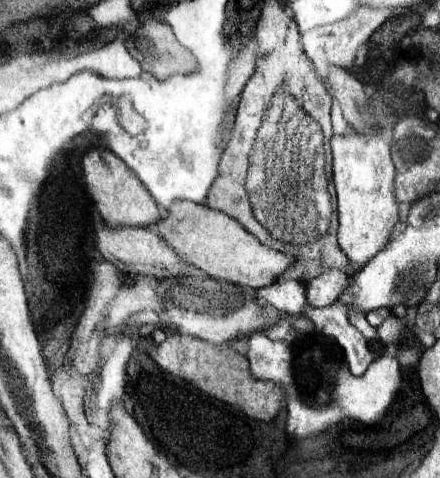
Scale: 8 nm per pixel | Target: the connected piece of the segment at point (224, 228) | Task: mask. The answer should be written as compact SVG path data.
M177 201L167 217L157 223L157 233L179 255L187 257L191 265L195 265L209 277L235 285L247 285L253 289L275 283L295 263L295 255L265 247L229 215L223 215L221 211L211 211L209 207L191 201Z

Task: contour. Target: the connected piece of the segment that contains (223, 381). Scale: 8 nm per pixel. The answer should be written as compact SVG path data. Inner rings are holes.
M169 333L167 339L155 347L151 357L161 369L185 379L187 383L199 387L219 401L237 405L253 419L273 421L285 409L285 391L281 391L277 383L255 381L249 373L247 357L233 347L219 347L213 343L205 343L203 339L193 339L191 335Z

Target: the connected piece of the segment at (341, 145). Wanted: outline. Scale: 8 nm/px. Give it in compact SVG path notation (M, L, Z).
M353 129L343 135L343 137L333 137L331 139L331 151L333 151L333 183L335 183L335 189L337 189L337 215L339 215L339 231L337 231L337 239L339 239L339 247L343 249L343 253L349 257L349 265L353 267L351 273L355 273L355 269L361 269L369 259L373 259L373 255L377 255L377 251L381 251L389 239L391 239L391 233L399 221L399 205L397 205L397 199L393 195L393 179L395 179L395 169L393 169L393 161L391 161L391 151L389 151L389 141L383 139L383 135L379 131L369 131L365 135L359 135L355 133Z

